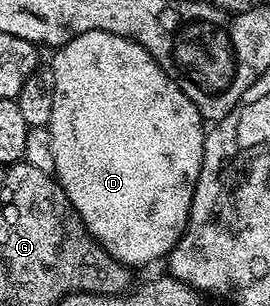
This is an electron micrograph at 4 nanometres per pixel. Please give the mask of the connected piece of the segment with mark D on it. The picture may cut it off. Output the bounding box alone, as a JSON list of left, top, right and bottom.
[47,32,206,268]

